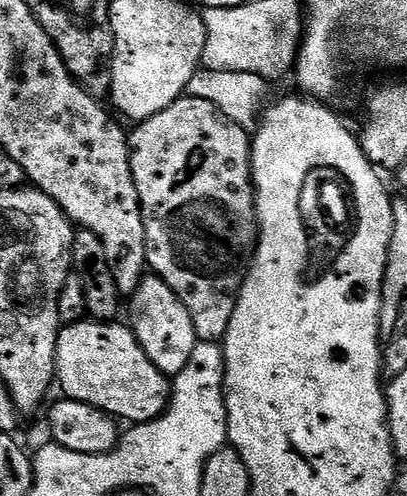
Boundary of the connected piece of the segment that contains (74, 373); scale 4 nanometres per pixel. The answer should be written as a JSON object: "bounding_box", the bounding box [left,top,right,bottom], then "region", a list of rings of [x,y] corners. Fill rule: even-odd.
{"bounding_box":[55,321,171,425],"region":[[[119,321],[66,324],[57,337],[55,377],[66,398],[85,401],[116,420],[128,419],[131,425],[153,421],[171,401],[168,376],[153,365],[131,327],[122,327]]]}

